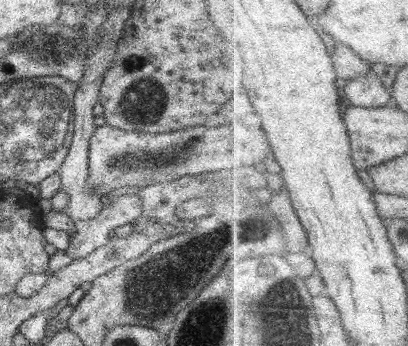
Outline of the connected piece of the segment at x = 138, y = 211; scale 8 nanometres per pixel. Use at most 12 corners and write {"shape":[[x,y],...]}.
{"shape":[[119,191],[95,219],[75,222],[73,261],[107,245],[142,215],[137,191]]}

